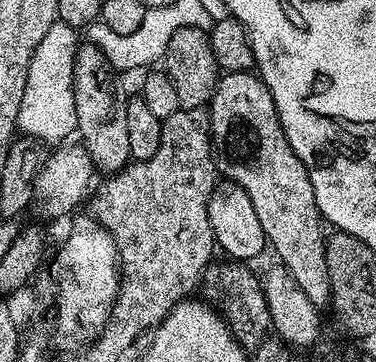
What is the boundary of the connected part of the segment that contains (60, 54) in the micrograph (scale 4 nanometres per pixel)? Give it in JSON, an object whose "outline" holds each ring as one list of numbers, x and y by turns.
{"outline":[[53,23,31,57,31,69,27,69,27,89,23,89,23,105,19,109,17,125,28,138,39,139,46,145,60,144,65,141,60,139,69,134,72,136,77,130,73,92,73,66,79,46,77,35,78,32,66,23]]}

